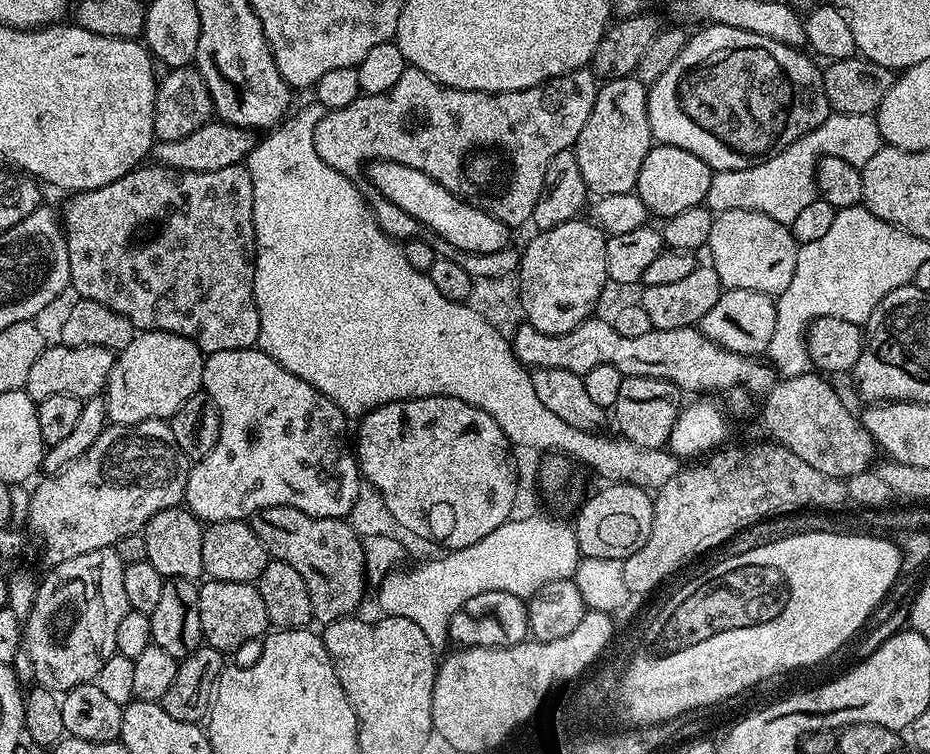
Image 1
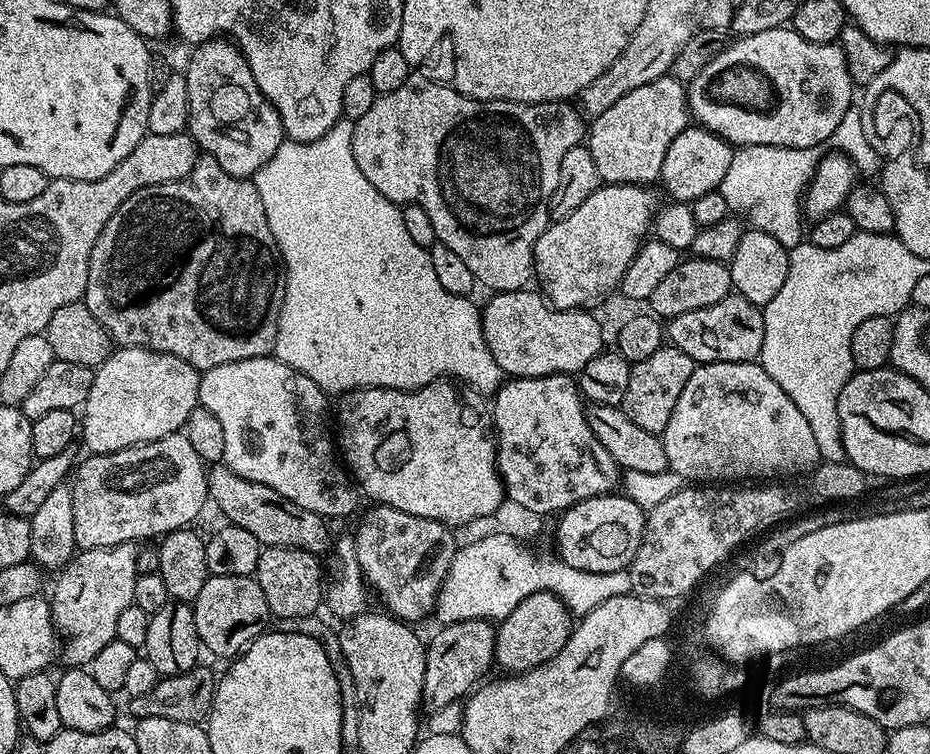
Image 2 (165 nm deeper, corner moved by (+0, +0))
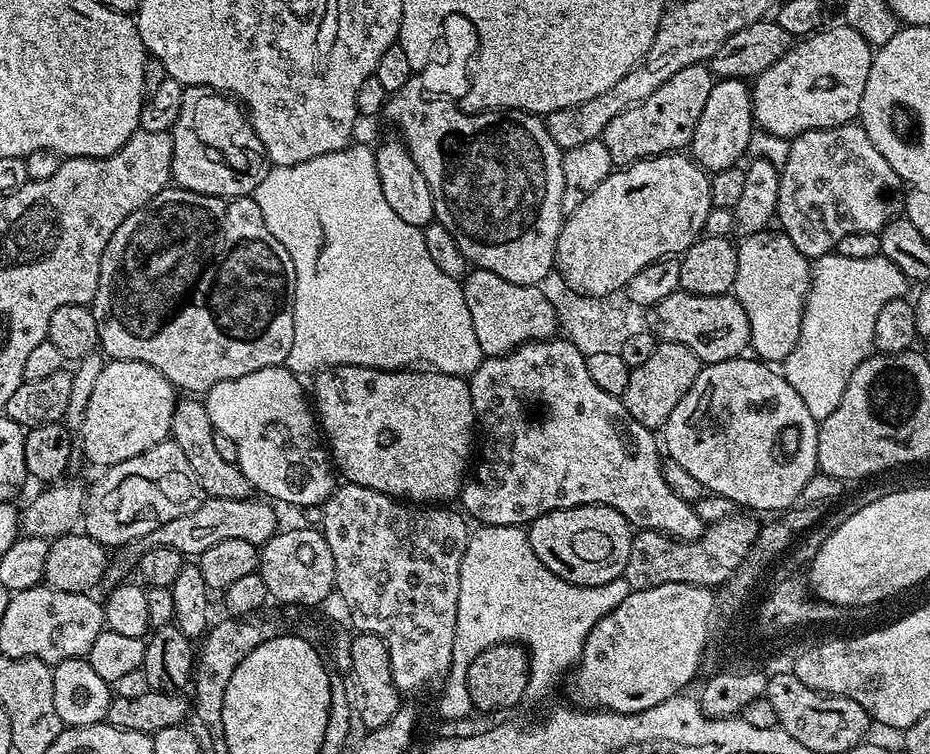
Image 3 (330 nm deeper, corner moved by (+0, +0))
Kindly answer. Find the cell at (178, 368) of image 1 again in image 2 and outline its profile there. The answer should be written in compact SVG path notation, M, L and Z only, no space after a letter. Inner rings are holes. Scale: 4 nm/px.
M117 347L105 364L95 369L90 394L82 406L82 440L92 454L110 454L135 444L145 444L179 432L200 399L201 373L190 362L174 358L174 354L155 352L149 348Z

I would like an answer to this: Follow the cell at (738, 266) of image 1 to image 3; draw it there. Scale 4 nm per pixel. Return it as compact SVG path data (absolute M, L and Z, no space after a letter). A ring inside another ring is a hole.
M765 230L753 236L743 237L739 241L736 253L738 274L734 295L742 310L746 310L746 318L750 322L751 351L762 361L782 362L794 350L800 337L804 297L807 296L808 288L812 284L812 264L809 257L804 256L802 250L794 246L794 242L790 242L786 233L779 230Z

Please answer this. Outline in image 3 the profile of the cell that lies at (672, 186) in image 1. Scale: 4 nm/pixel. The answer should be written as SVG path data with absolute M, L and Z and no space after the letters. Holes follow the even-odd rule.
M717 79L710 98L706 98L702 118L698 118L698 126L694 126L690 155L709 174L735 168L745 159L753 131L751 87L742 80Z

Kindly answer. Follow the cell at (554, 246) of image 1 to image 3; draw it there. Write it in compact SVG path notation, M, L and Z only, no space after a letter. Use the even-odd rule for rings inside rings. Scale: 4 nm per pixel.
M670 152L667 156L654 156L650 160L617 167L605 178L602 186L578 206L578 210L567 213L556 243L555 271L584 296L604 296L624 289L626 282L630 282L642 266L650 266L655 260L679 257L700 239L711 209L709 173L691 155Z

